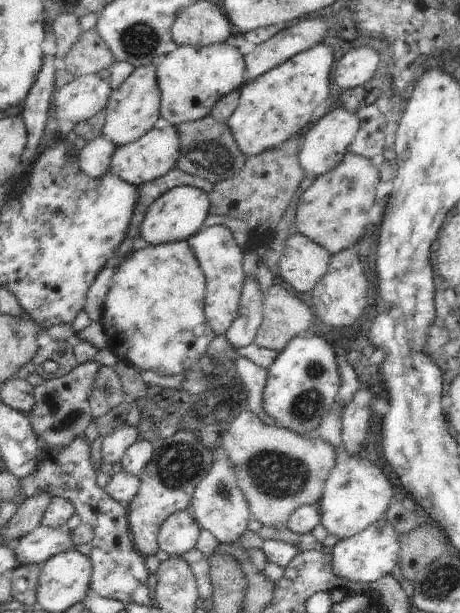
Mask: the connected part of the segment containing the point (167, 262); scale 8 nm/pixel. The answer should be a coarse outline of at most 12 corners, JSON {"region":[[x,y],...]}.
{"region":[[185,242],[123,260],[101,323],[140,372],[175,376],[215,332]]}

